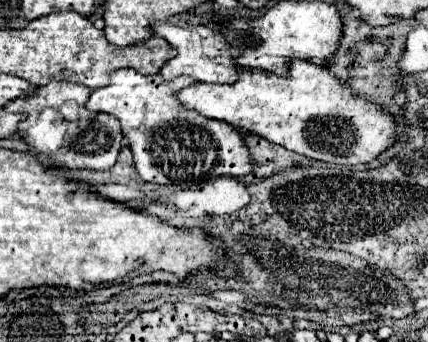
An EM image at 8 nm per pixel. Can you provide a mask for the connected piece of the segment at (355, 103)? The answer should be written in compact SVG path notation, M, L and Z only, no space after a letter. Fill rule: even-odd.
M292 60L290 76L282 78L272 72L262 70L242 70L238 82L234 84L194 84L184 88L178 98L186 108L194 108L202 116L224 120L238 128L240 132L250 132L278 144L286 150L302 154L312 160L336 164L336 166L358 166L376 160L386 148L396 142L396 120L380 104L372 104L364 96L352 92L348 84L342 84L328 68L310 64L304 60Z

